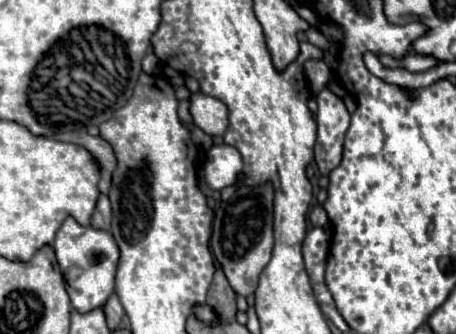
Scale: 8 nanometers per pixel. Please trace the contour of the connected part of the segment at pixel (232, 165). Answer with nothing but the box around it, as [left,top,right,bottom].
[205,145,243,191]

